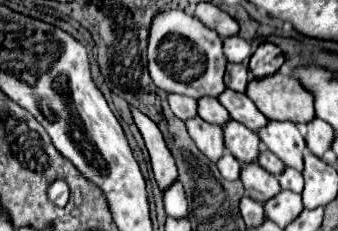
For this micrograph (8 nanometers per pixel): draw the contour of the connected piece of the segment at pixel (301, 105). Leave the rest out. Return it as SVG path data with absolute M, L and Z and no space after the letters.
M277 72L269 78L251 80L247 96L269 120L307 124L315 118L313 94L291 74Z

